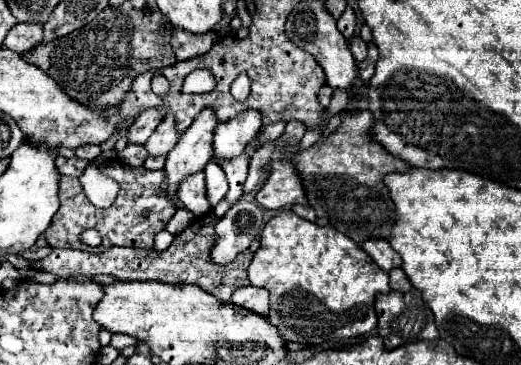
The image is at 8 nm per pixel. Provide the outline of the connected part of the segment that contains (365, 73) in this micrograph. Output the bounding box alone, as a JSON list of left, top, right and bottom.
[359,41,379,83]

